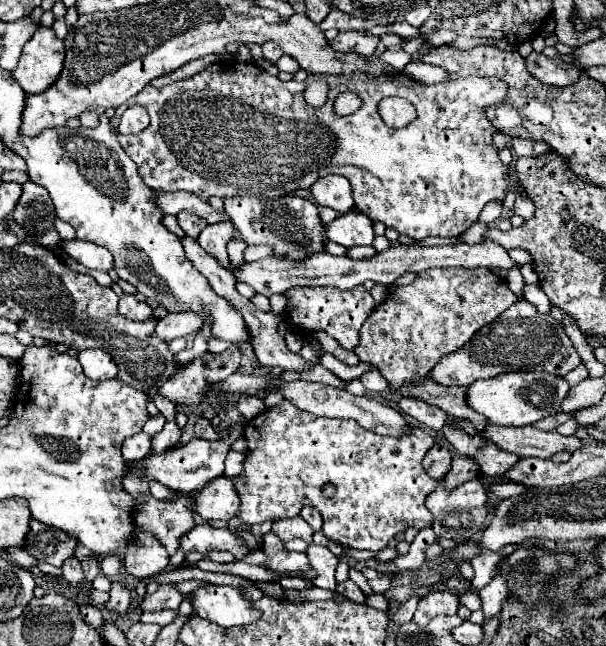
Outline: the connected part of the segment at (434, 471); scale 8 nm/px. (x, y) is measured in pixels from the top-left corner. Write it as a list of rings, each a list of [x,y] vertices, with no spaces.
[[[434,444],[434,448],[426,452],[422,466],[428,472],[428,476],[432,476],[434,480],[442,480],[442,476],[450,470],[450,462],[452,462],[452,454],[448,452],[448,448]]]

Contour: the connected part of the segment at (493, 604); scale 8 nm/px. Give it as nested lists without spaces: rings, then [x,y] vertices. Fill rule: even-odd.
[[[494,576],[492,582],[484,588],[474,588],[472,582],[470,584],[470,590],[476,592],[484,604],[484,614],[486,614],[486,620],[492,620],[496,618],[500,612],[502,612],[502,604],[506,602],[508,598],[508,588],[506,588],[506,580],[502,576]]]

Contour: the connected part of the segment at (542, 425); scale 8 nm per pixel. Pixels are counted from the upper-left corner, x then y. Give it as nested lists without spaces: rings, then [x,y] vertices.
[[[558,412],[556,416],[546,416],[544,420],[538,420],[536,424],[532,424],[534,428],[538,428],[538,430],[556,430],[562,422],[566,422],[568,418],[572,418],[572,414],[564,414],[564,412]]]

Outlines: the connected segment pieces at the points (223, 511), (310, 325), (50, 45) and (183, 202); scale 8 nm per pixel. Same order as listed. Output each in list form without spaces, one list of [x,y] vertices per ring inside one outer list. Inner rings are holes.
[[[216,478],[208,486],[204,486],[200,492],[194,492],[196,500],[196,512],[204,520],[232,520],[240,498],[234,490],[234,484],[230,478]]]
[[[304,286],[304,288],[290,288],[286,294],[286,310],[284,318],[292,328],[314,334],[314,332],[326,332],[332,336],[344,350],[354,350],[360,342],[358,334],[366,318],[376,308],[374,298],[364,286],[356,286],[352,290],[338,290],[338,288],[320,288],[320,286]]]
[[[40,26],[32,40],[24,44],[20,62],[12,72],[26,94],[44,92],[60,74],[64,64],[64,42],[52,28]]]
[[[156,190],[156,204],[160,204],[160,210],[164,210],[166,214],[176,214],[176,212],[184,210],[184,212],[190,212],[190,214],[196,214],[196,216],[208,220],[210,224],[228,220],[226,214],[216,214],[210,204],[206,204],[198,196],[192,196],[190,192],[160,192],[160,190]]]

